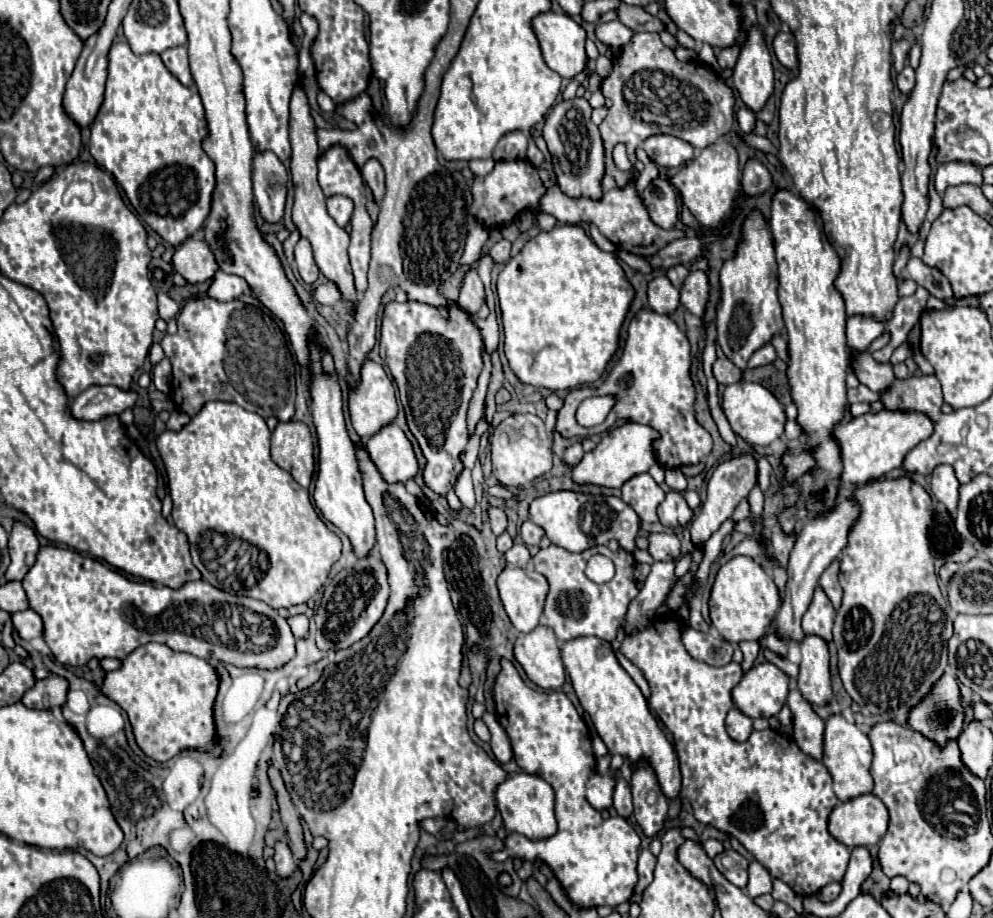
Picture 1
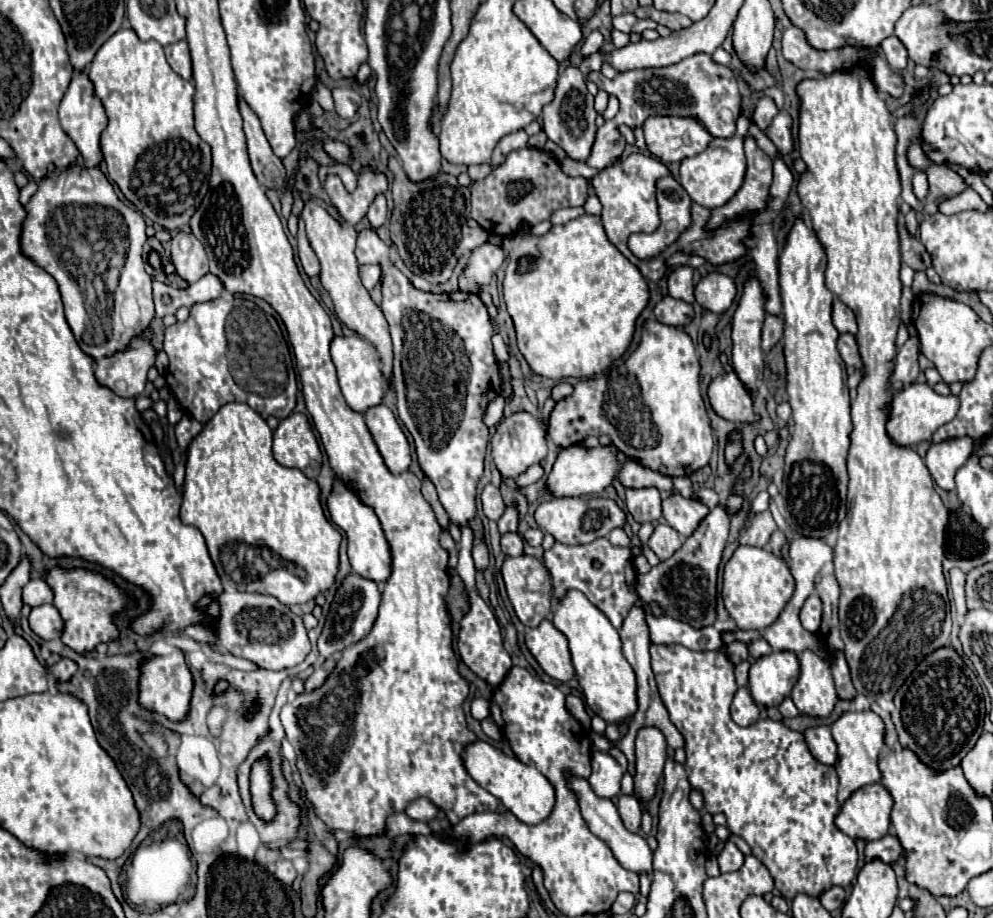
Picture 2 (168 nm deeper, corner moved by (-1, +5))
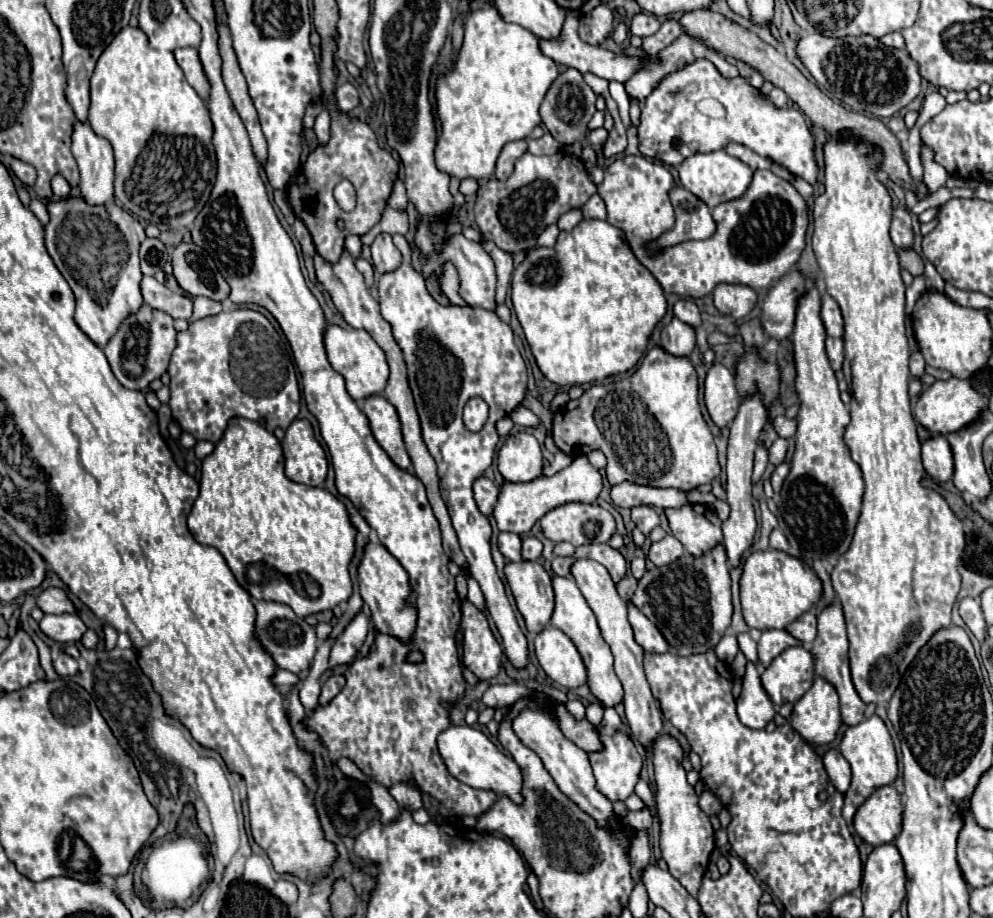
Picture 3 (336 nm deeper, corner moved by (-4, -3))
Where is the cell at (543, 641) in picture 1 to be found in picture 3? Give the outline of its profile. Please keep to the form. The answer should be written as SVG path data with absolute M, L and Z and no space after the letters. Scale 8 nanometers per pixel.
M546 627L544 631L540 631L536 635L534 647L542 669L552 681L568 689L580 687L588 681L588 669L576 645L560 629Z

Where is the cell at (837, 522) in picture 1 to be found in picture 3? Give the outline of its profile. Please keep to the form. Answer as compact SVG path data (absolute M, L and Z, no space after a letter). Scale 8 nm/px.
M764 631L760 637L760 647L758 647L760 665L768 667L772 663L772 659L778 657L790 645L798 645L798 641L790 633L786 633L786 631Z

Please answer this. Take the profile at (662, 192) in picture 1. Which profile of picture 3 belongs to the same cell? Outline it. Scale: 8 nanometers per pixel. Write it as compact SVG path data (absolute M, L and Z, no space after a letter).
M674 187L670 191L670 201L676 211L676 225L664 233L652 247L670 247L690 239L708 239L716 231L716 221L712 219L710 207L692 195L684 187Z

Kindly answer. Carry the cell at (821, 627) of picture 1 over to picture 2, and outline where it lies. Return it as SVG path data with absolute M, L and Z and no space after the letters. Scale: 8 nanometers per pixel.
M811 595L811 597L805 601L803 609L801 609L801 623L803 623L803 627L805 627L807 631L815 633L815 631L819 629L819 625L821 625L821 611L823 611L821 599L819 599L817 595Z

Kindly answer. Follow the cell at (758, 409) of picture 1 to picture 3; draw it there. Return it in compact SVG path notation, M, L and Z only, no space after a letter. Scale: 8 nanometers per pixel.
M712 363L704 381L704 403L714 425L728 425L738 413L738 391L734 375L720 363Z

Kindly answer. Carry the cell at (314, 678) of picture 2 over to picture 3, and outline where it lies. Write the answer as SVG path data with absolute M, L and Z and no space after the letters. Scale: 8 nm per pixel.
M330 675L324 683L322 683L322 695L320 695L320 705L328 705L344 687L344 677L342 675Z

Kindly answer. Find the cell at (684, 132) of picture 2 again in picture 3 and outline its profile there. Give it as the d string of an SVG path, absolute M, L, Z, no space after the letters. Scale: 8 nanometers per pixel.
M694 59L692 63L684 65L682 69L666 75L654 91L644 99L640 125L638 125L638 141L640 153L644 157L662 161L666 165L678 167L686 157L694 153L710 153L724 149L730 141L742 143L754 149L758 155L772 159L774 163L788 169L792 175L808 181L810 185L818 183L818 163L814 153L814 137L804 121L804 115L794 107L776 107L766 95L754 89L744 77L724 77L708 59Z

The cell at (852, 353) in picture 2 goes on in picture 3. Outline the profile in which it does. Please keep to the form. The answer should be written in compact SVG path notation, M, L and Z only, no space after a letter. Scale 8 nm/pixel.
M826 337L826 355L828 355L828 361L832 365L834 371L840 371L842 369L842 361L844 361L844 345L842 345L842 339L836 339L836 337Z

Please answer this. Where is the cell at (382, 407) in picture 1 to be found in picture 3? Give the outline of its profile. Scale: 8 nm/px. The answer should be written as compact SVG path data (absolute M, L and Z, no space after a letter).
M328 323L324 329L324 347L332 369L344 377L346 391L354 401L364 401L368 395L384 391L388 383L388 363L384 351L376 345L376 341L366 331L342 329L338 325Z

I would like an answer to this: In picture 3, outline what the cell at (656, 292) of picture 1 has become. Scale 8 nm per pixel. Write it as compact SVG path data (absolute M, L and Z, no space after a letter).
M676 317L662 329L662 341L660 347L676 357L690 357L692 349L696 345L694 329Z

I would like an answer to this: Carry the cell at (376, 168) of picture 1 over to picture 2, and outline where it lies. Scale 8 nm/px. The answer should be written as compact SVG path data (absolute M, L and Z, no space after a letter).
M381 193L381 195L375 197L375 201L371 203L369 213L367 213L373 229L375 229L375 227L381 227L381 225L387 221L387 211L389 211L389 207L387 207L387 197Z

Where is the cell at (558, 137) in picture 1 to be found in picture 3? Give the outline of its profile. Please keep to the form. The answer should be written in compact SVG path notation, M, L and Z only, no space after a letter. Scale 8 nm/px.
M566 69L550 85L550 89L548 89L548 93L540 105L540 117L542 117L542 123L546 125L546 129L550 131L550 135L554 139L558 139L564 145L572 145L574 141L586 139L586 125L592 119L592 115L596 113L594 103L596 103L596 95L584 83L582 73L576 69Z

